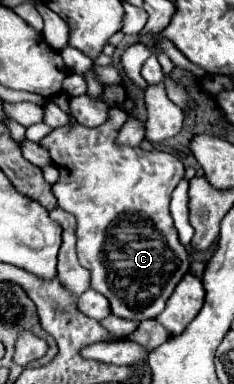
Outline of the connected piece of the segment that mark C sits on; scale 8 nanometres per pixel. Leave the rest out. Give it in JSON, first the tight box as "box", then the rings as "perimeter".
{"box":[38,107,190,318],"perimeter":[[[110,107],[109,115],[108,122],[98,128],[86,128],[82,124],[66,124],[54,128],[50,136],[46,136],[46,140],[38,144],[50,152],[52,162],[60,170],[60,178],[52,186],[52,194],[56,196],[58,206],[66,212],[72,212],[78,220],[78,258],[80,264],[92,274],[92,288],[110,300],[112,314],[120,318],[156,318],[164,310],[166,300],[174,292],[180,278],[190,268],[188,252],[178,238],[168,208],[172,190],[184,176],[184,164],[180,156],[172,152],[146,152],[140,146],[132,148],[116,144],[127,114],[118,107]]]}

